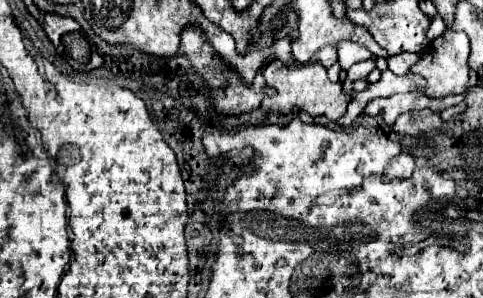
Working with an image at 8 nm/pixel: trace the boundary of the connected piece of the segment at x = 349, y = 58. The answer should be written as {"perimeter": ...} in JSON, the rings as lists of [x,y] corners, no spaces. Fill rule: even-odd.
{"perimeter":[[[350,40],[338,44],[338,64],[342,66],[342,70],[348,70],[352,64],[366,60],[366,58],[372,58],[372,52],[368,48],[358,46]]]}

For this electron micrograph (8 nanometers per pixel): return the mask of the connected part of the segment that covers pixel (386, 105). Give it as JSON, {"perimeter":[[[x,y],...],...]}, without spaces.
{"perimeter":[[[418,92],[399,93],[387,98],[376,98],[368,102],[366,108],[364,108],[364,114],[366,114],[366,116],[382,116],[384,122],[386,122],[388,126],[392,126],[394,120],[396,120],[400,114],[404,114],[404,112],[428,108],[428,110],[440,114],[442,110],[458,105],[463,102],[464,99],[464,94],[449,95],[434,100],[428,98],[428,96],[424,96],[424,94],[418,94]]]}

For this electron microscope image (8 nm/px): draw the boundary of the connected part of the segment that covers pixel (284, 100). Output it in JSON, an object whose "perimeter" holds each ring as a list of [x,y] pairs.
{"perimeter":[[[274,60],[270,62],[264,70],[262,70],[268,88],[274,88],[276,94],[266,98],[262,102],[262,110],[270,110],[270,112],[280,112],[280,114],[288,114],[294,108],[308,112],[310,116],[328,116],[328,120],[336,122],[340,116],[344,116],[348,102],[352,100],[350,96],[342,94],[342,84],[340,82],[330,82],[326,76],[326,68],[316,62],[316,64],[304,64],[304,66],[296,66],[296,68],[288,68],[282,62]]]}

